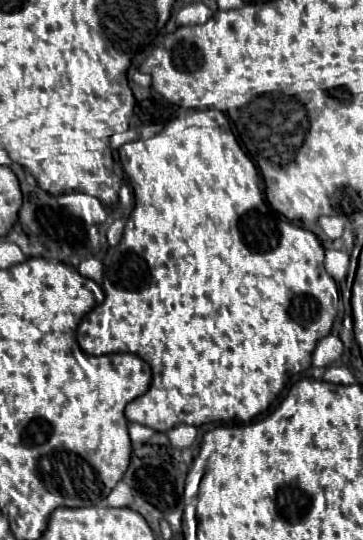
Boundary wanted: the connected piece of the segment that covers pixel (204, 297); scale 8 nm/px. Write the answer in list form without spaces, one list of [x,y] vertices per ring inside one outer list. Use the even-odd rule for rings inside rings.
[[[181,109],[184,111],[183,116],[174,117],[161,126],[158,131],[154,131],[154,124],[144,126],[141,130],[141,138],[144,140],[127,142],[119,148],[123,170],[127,172],[131,188],[135,192],[135,208],[126,221],[119,246],[109,248],[103,258],[105,302],[95,306],[81,320],[79,340],[77,340],[81,350],[87,354],[101,356],[101,354],[113,354],[113,352],[131,352],[131,354],[143,358],[151,366],[153,380],[151,380],[149,390],[143,396],[139,396],[127,404],[125,416],[129,422],[149,426],[157,432],[167,432],[179,424],[201,426],[203,422],[229,422],[229,420],[249,423],[255,416],[265,412],[269,408],[269,404],[283,390],[285,374],[300,372],[311,366],[313,346],[331,332],[339,301],[337,284],[323,266],[325,250],[323,250],[321,242],[317,240],[317,236],[305,228],[299,228],[299,226],[293,226],[291,222],[281,220],[279,216],[269,216],[269,206],[263,200],[263,194],[259,190],[257,167],[241,148],[239,142],[235,140],[235,136],[231,134],[231,126],[229,126],[225,114],[216,109]]]

